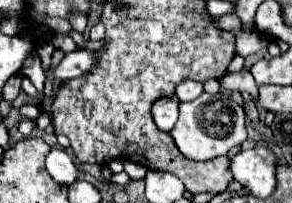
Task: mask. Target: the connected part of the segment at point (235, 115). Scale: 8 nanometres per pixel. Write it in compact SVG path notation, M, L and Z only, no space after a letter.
M202 92L196 100L180 104L180 118L178 118L176 126L172 128L170 136L174 138L178 150L186 158L210 160L210 158L228 154L230 148L240 146L246 140L246 114L244 114L242 106L238 102L234 102L232 98L228 98L220 92L218 94Z

